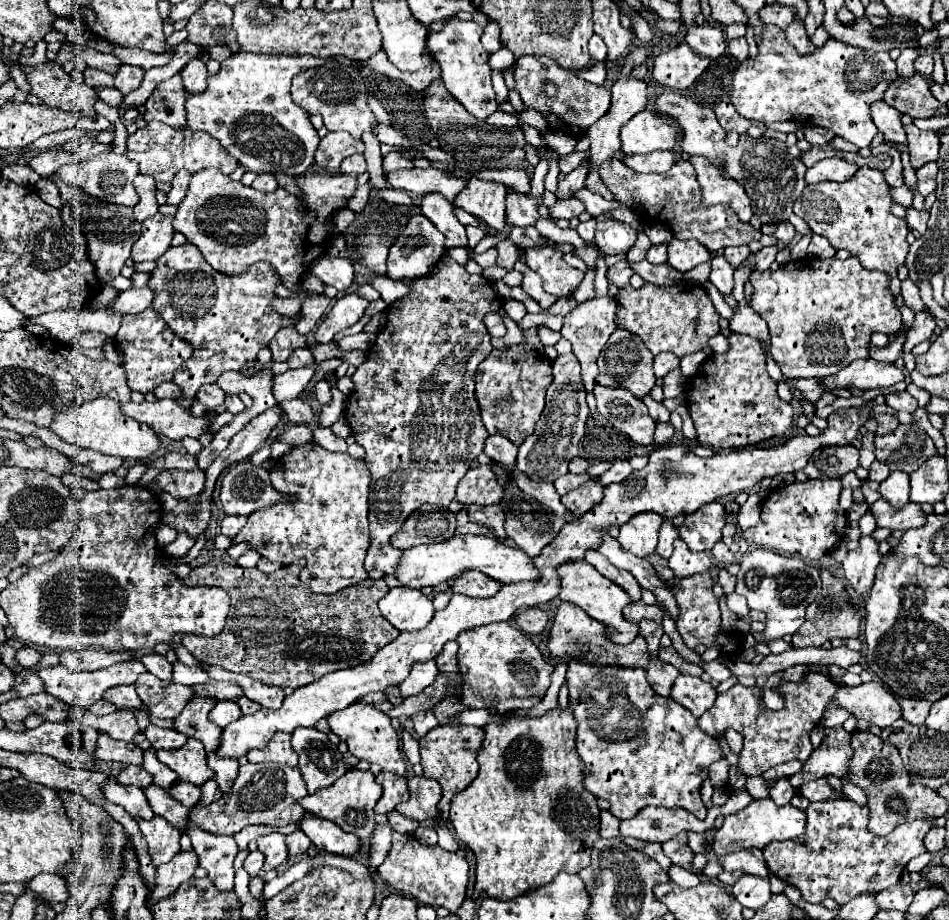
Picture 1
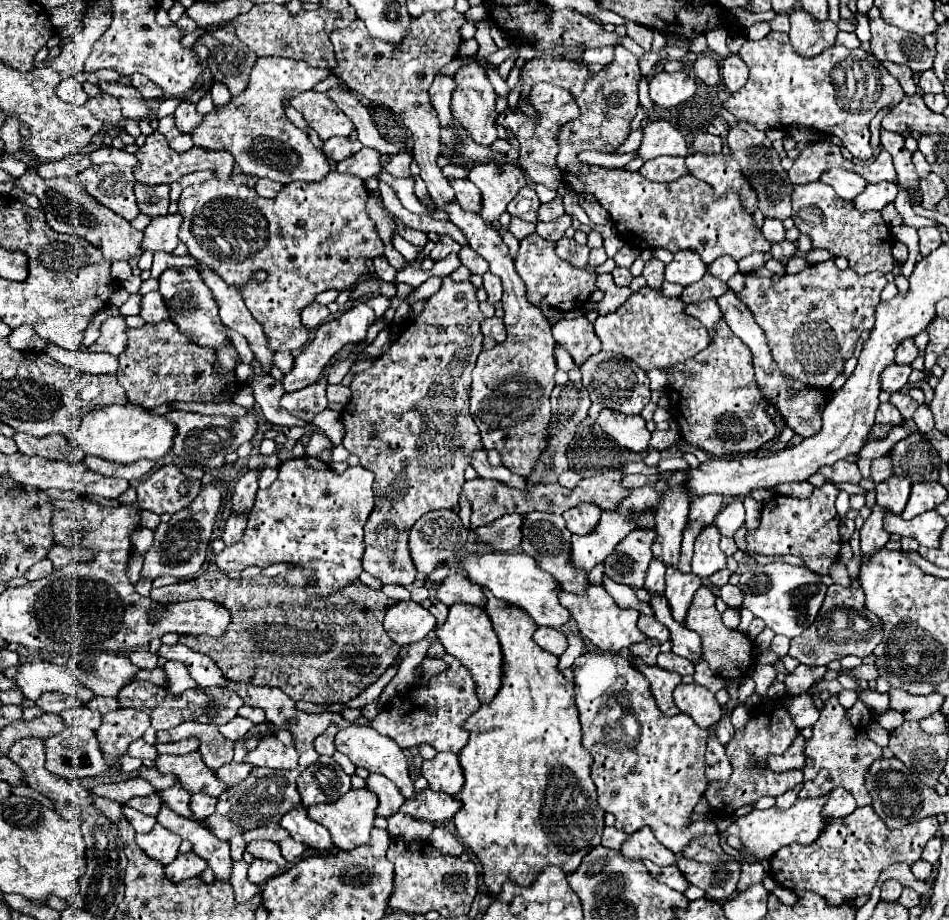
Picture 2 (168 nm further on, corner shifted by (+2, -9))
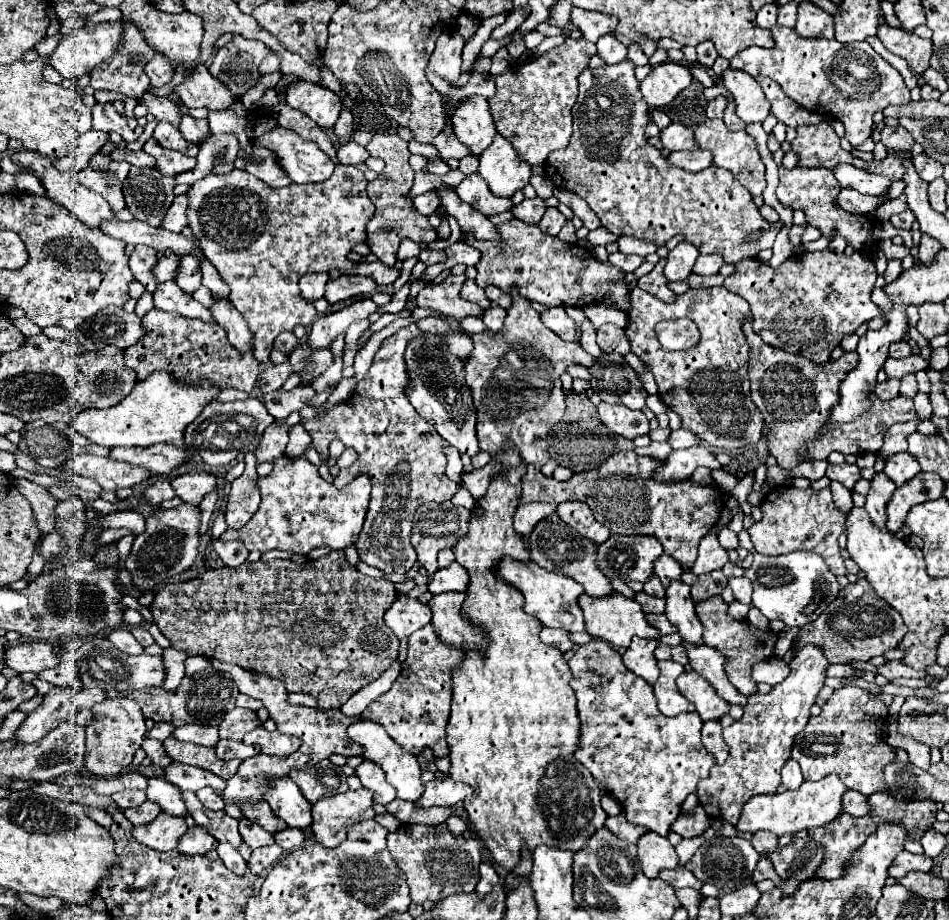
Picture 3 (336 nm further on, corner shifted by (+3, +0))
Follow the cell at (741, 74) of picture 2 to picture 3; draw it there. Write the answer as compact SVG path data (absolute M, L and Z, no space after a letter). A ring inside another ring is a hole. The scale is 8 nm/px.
M727 68L719 76L721 84L733 94L737 102L737 116L745 122L763 122L769 116L769 100L765 98L761 86L747 76L743 70Z

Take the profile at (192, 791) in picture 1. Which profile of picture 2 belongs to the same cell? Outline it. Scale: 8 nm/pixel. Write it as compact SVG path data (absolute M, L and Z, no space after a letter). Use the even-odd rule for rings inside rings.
M194 793L192 795L192 801L190 801L190 809L194 813L196 819L206 819L214 813L214 807L216 807L216 797L212 795L206 795L206 793Z

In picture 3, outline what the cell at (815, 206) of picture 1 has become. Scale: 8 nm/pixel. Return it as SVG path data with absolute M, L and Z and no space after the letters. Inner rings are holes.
M779 168L779 188L777 198L783 202L783 206L793 210L803 210L807 216L807 224L821 230L823 236L843 236L847 244L859 252L859 254L873 254L879 246L879 242L871 236L871 230L877 226L877 220L867 214L849 214L843 208L837 206L837 194L839 186L827 168Z

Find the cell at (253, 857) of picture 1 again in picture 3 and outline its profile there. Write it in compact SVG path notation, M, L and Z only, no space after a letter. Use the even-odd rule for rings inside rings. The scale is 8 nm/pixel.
M273 844L273 846L267 846L267 848L255 848L253 854L251 854L251 860L249 860L249 870L253 874L263 874L269 866L273 866L279 858L283 856L283 850Z

